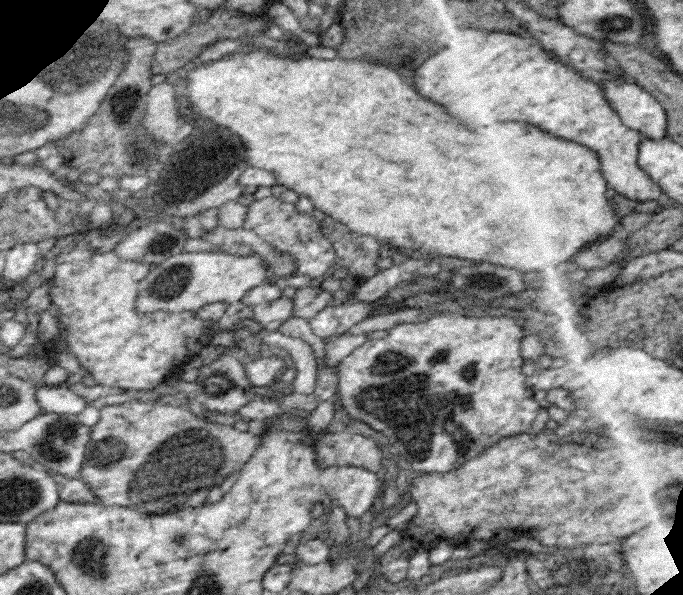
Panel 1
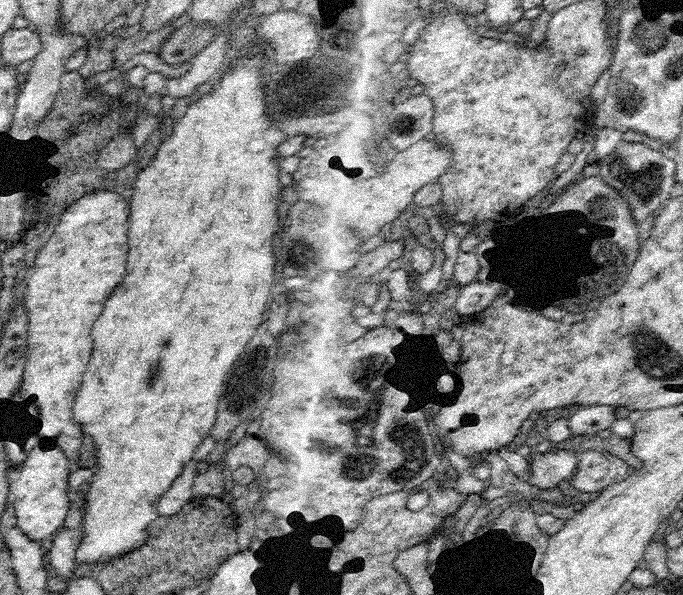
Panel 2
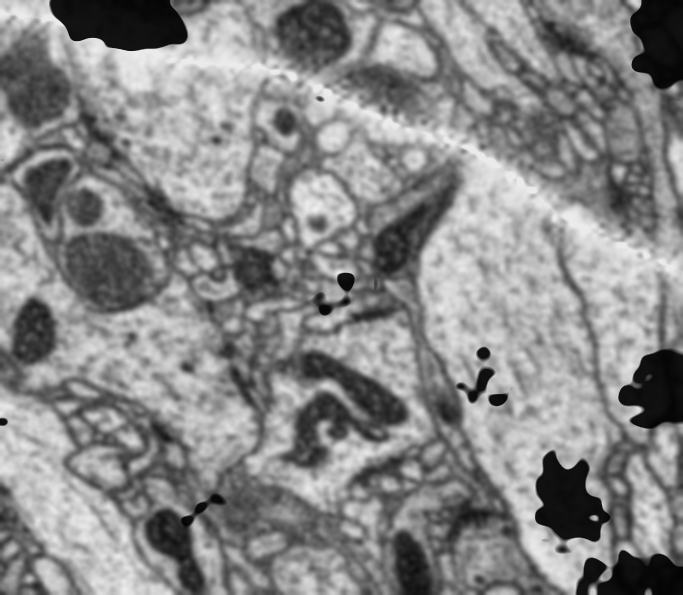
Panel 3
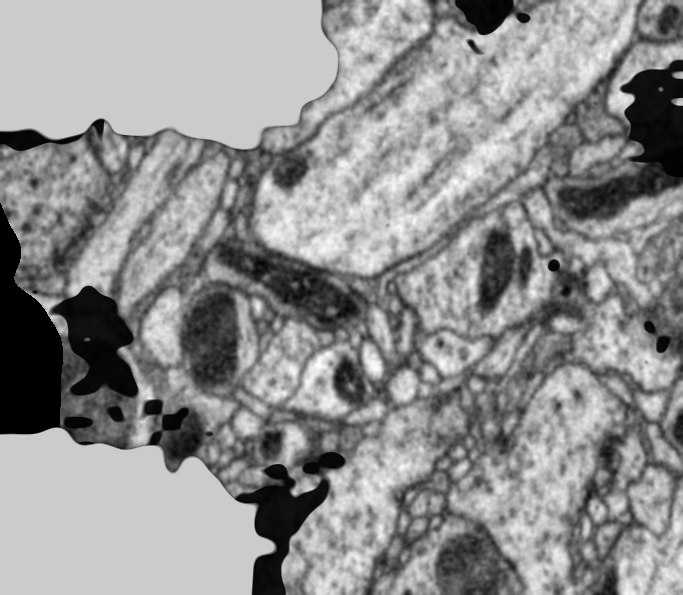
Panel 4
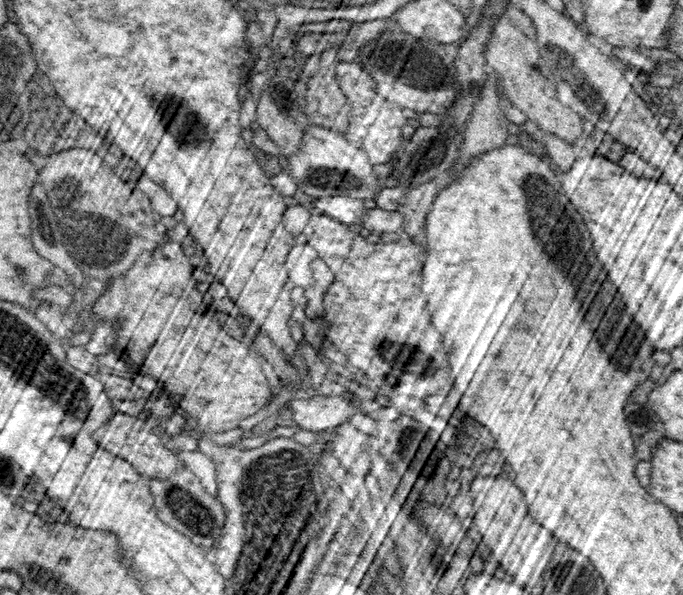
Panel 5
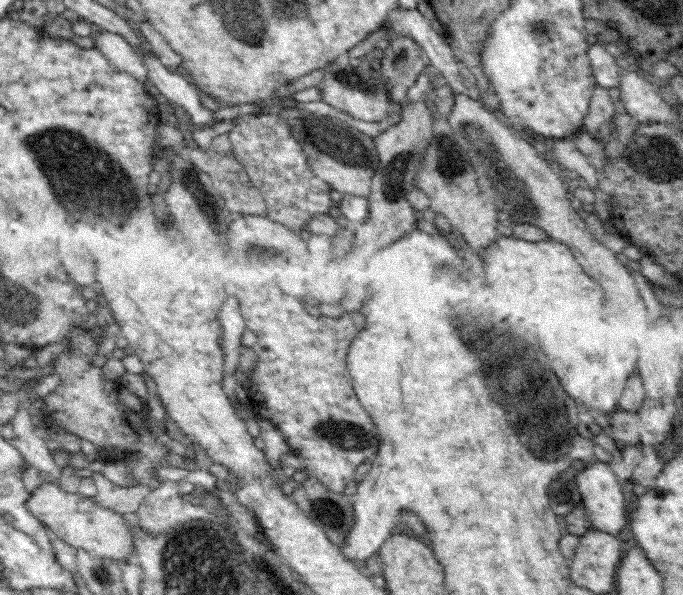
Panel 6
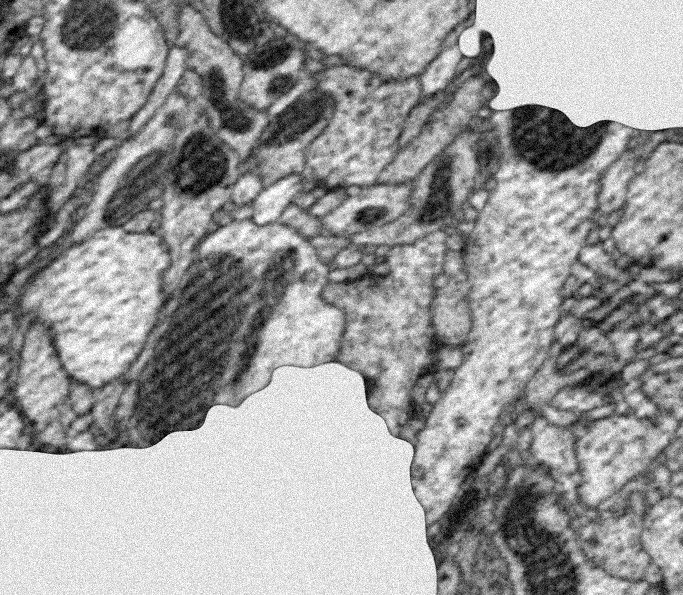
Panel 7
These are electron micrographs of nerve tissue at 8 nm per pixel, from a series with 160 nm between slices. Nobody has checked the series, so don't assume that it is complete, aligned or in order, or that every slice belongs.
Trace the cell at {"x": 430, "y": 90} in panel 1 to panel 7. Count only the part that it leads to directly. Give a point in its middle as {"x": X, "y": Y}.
{"x": 103, "y": 297}

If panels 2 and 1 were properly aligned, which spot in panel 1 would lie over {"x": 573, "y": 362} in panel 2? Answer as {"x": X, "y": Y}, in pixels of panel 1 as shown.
{"x": 244, "y": 524}

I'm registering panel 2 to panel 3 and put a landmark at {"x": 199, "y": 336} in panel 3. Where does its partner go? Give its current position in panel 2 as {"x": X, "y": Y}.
{"x": 493, "y": 340}

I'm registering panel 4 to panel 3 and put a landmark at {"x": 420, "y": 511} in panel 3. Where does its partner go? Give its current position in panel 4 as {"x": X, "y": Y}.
{"x": 587, "y": 186}

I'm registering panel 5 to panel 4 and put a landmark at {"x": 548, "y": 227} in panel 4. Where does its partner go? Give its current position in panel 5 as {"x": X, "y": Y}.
{"x": 419, "y": 413}

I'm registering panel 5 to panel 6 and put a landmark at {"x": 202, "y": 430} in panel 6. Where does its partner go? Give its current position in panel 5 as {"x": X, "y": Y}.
{"x": 271, "y": 357}

